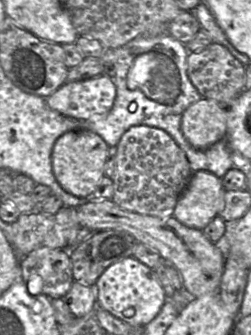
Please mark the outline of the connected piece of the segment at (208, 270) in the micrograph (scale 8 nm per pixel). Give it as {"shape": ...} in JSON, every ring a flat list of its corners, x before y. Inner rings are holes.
{"shape":[[91,200,76,208,81,227,92,231,112,229,131,234,138,242,156,250,162,259,170,261,180,272,183,288,195,298,217,295,224,272,224,250,221,244,208,239,202,230,187,227,174,216,159,218,124,210,112,200]]}

